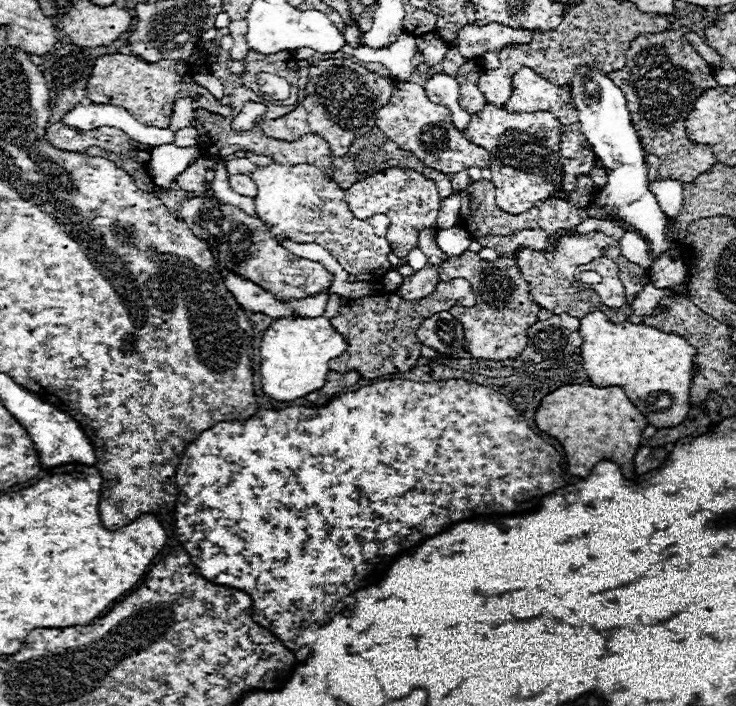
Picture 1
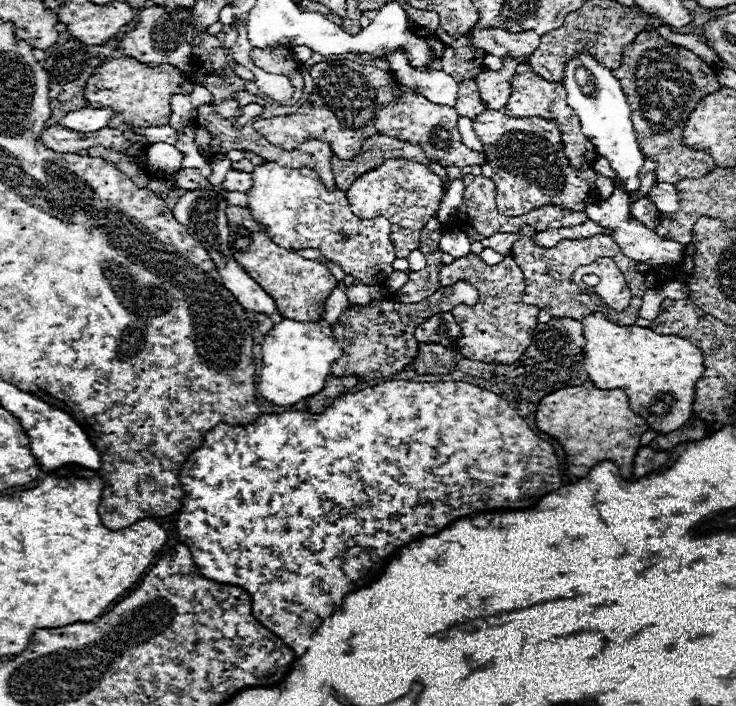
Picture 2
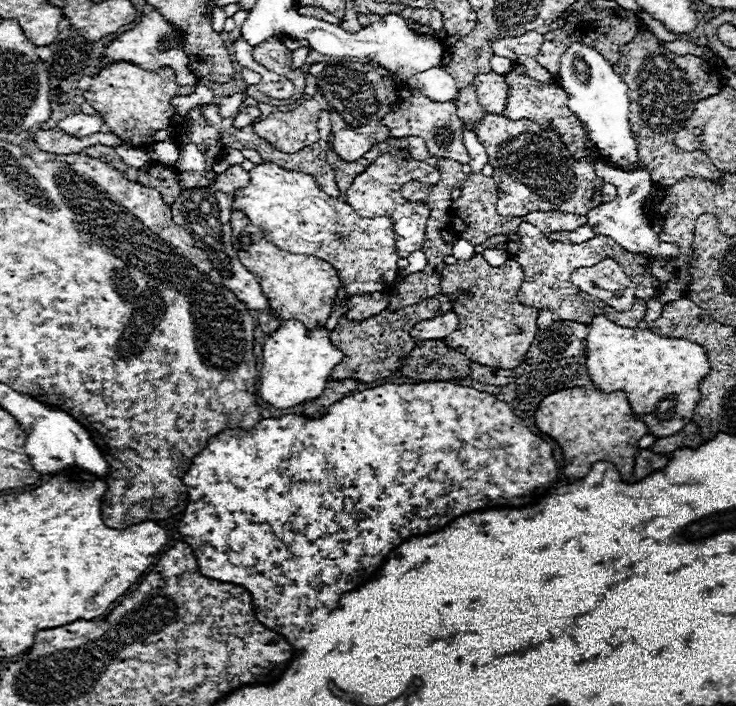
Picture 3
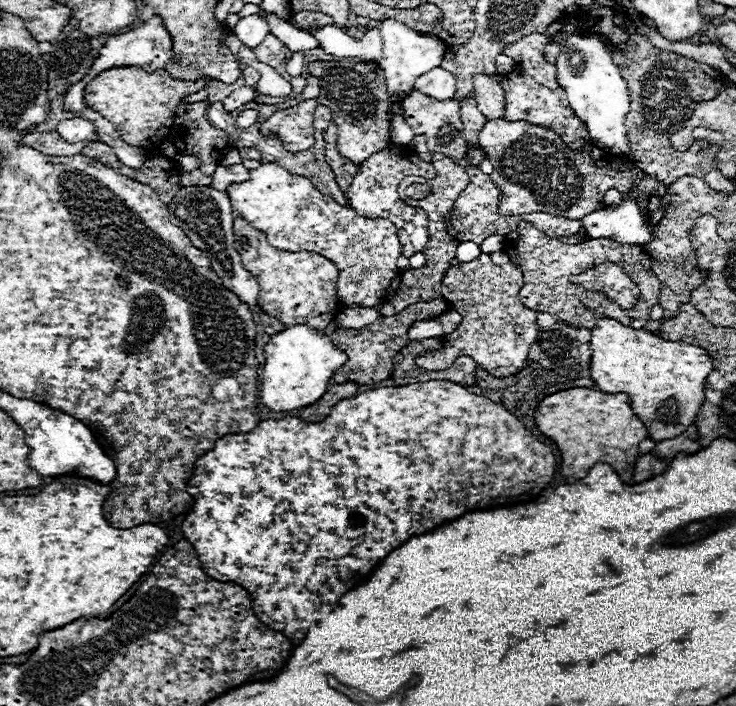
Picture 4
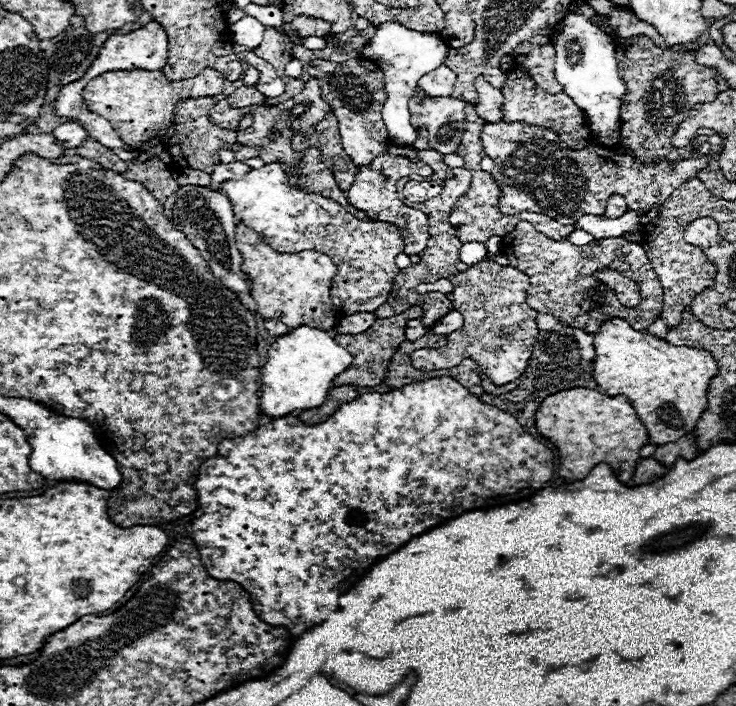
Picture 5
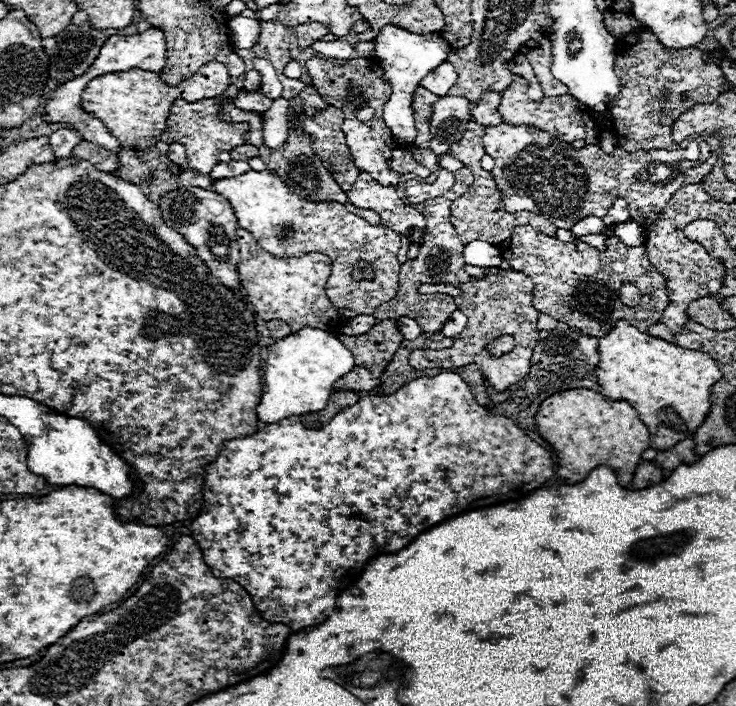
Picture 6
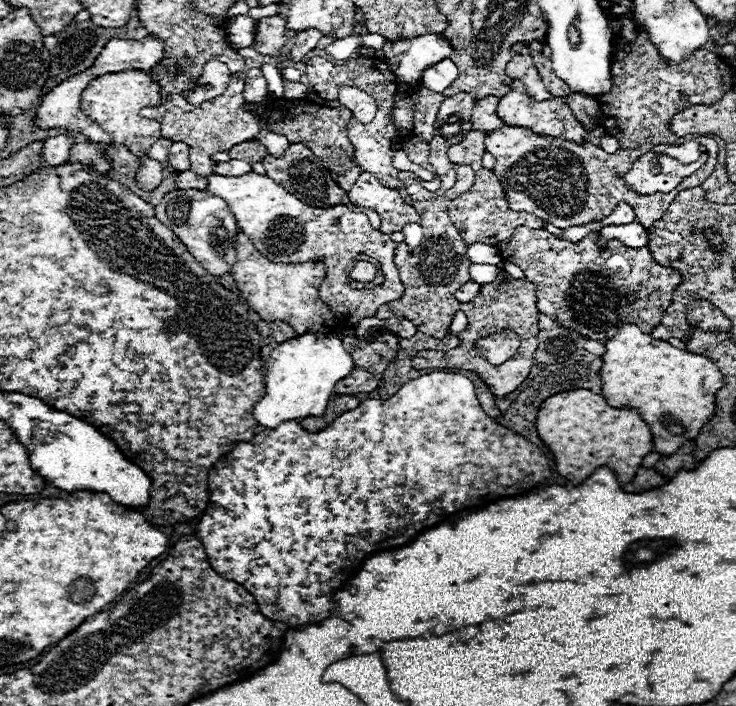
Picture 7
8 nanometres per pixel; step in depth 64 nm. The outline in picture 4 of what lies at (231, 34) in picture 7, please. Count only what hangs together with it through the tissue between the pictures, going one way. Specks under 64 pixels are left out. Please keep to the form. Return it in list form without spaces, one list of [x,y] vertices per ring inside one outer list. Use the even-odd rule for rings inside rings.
[[[246,16],[246,18],[240,18],[238,24],[232,28],[232,34],[246,46],[254,48],[258,46],[264,36],[270,32],[268,24],[260,18],[260,16]]]

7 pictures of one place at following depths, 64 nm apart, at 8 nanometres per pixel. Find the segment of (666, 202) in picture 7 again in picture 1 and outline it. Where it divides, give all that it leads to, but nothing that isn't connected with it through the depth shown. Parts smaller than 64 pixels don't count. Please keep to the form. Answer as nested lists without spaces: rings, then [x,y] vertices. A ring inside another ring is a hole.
[[[486,104],[478,114],[472,114],[468,130],[464,134],[478,146],[484,146],[492,154],[492,179],[496,186],[496,204],[508,214],[522,214],[548,198],[566,198],[578,208],[586,208],[592,202],[596,186],[590,174],[576,178],[576,188],[570,192],[560,190],[562,172],[558,170],[560,158],[560,122],[548,112],[514,114],[494,104]]]

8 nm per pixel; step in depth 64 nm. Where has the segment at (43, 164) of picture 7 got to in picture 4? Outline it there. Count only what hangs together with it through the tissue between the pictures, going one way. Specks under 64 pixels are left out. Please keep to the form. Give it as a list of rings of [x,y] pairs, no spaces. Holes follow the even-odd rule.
[[[70,118],[70,120],[62,120],[56,126],[56,132],[66,142],[82,142],[94,136],[94,124],[84,118]]]

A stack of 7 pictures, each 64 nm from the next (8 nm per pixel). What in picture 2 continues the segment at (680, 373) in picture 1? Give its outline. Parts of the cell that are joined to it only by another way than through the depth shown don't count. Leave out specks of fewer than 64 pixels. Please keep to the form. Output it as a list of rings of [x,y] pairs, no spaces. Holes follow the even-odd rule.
[[[600,312],[586,316],[582,330],[586,338],[584,368],[596,388],[622,388],[628,394],[632,410],[656,432],[668,434],[688,422],[696,398],[694,384],[704,374],[698,346],[678,336],[658,336],[650,328],[612,324]]]

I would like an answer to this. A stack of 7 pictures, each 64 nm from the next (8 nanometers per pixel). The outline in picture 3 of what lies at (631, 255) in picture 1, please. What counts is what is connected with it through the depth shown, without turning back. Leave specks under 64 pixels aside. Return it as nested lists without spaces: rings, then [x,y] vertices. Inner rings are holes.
[[[598,162],[596,164],[596,174],[602,176],[606,182],[612,182],[618,190],[618,198],[608,202],[608,204],[600,204],[598,208],[590,210],[586,214],[588,218],[588,226],[592,226],[594,234],[602,234],[602,236],[608,236],[612,238],[616,244],[624,246],[624,250],[628,252],[636,252],[636,254],[642,254],[642,256],[648,256],[648,258],[654,258],[654,256],[678,256],[678,248],[674,244],[660,244],[656,232],[650,228],[650,220],[644,216],[642,212],[642,202],[646,200],[650,188],[652,188],[652,180],[650,180],[650,174],[644,170],[644,168],[638,168],[633,172],[624,172],[617,168],[608,166],[606,162]]]

